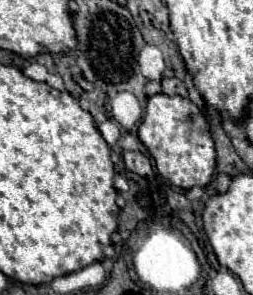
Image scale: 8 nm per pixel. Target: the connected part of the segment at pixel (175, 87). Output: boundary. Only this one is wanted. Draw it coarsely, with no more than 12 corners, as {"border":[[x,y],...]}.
{"border":[[164,78],[162,88],[168,96],[188,96],[184,82]]}

